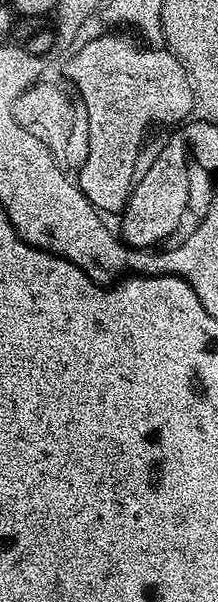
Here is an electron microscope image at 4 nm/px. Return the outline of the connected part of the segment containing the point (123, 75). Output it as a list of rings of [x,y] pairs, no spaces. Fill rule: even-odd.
[[[117,33],[100,36],[101,47],[76,50],[64,64],[65,75],[79,91],[78,98],[88,119],[87,155],[79,171],[77,185],[96,210],[109,215],[120,214],[129,201],[135,187],[139,169],[137,161],[143,141],[151,127],[184,122],[193,111],[195,98],[188,71],[170,50],[154,48]]]

